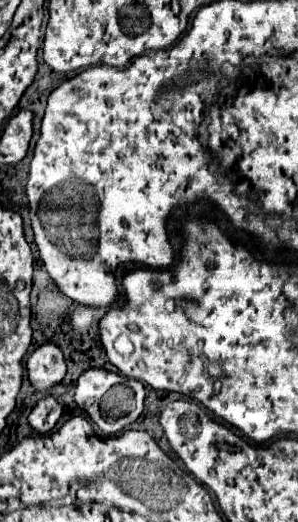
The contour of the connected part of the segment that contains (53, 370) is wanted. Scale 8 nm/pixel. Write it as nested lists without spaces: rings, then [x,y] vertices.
[[[50,341],[42,343],[32,351],[26,361],[28,377],[34,389],[46,391],[52,385],[60,383],[66,375],[66,361],[62,357],[62,349]]]

